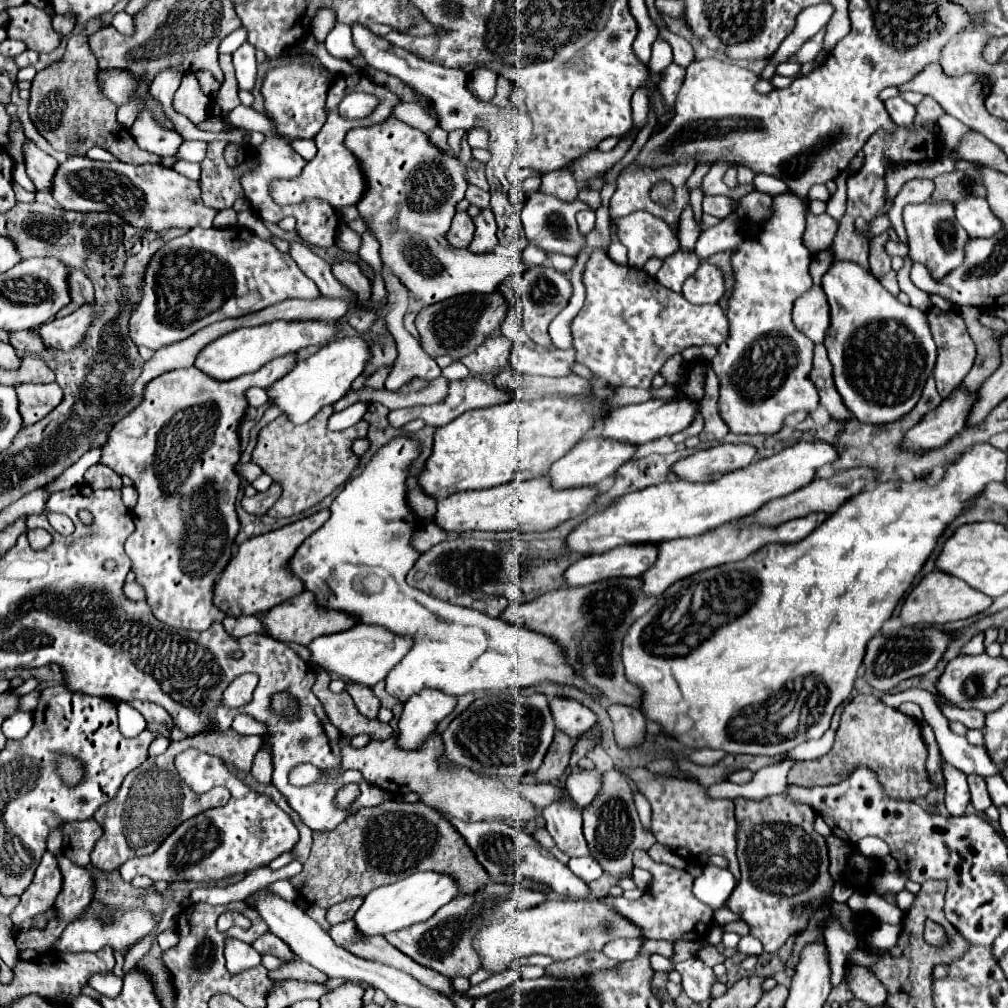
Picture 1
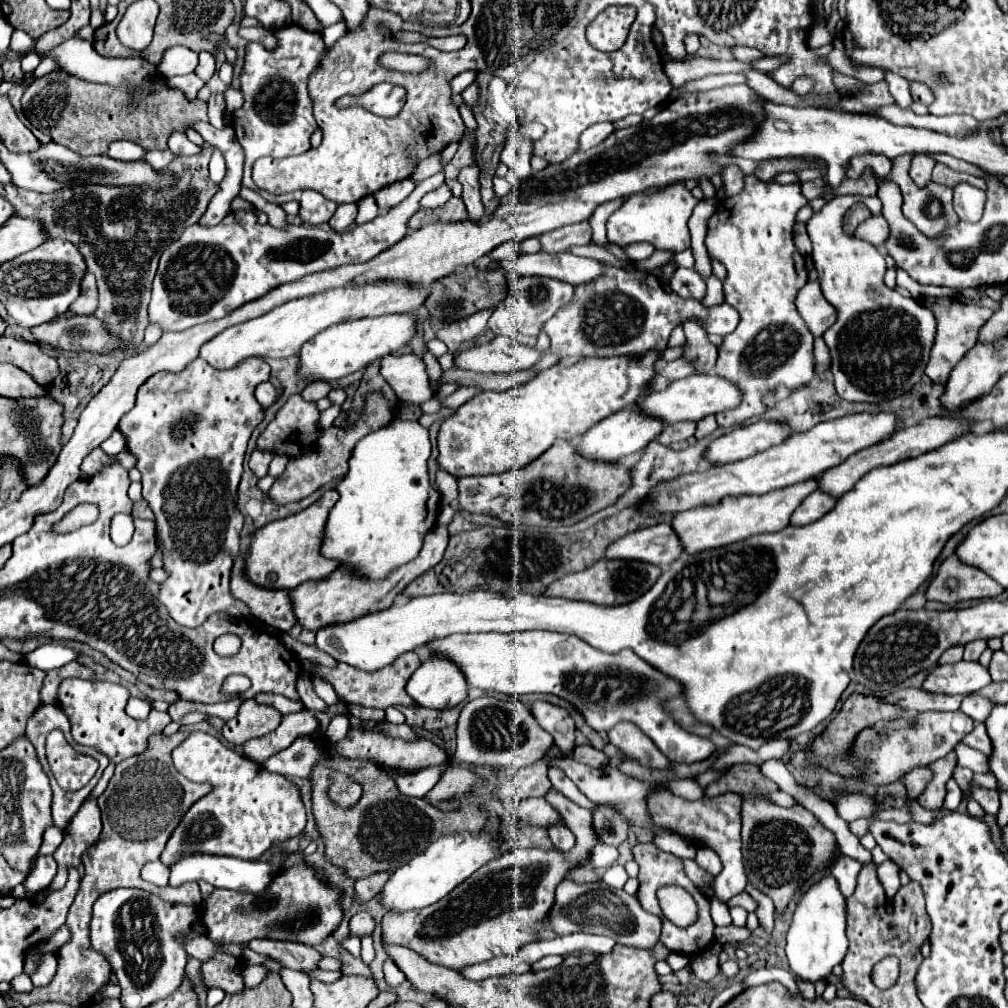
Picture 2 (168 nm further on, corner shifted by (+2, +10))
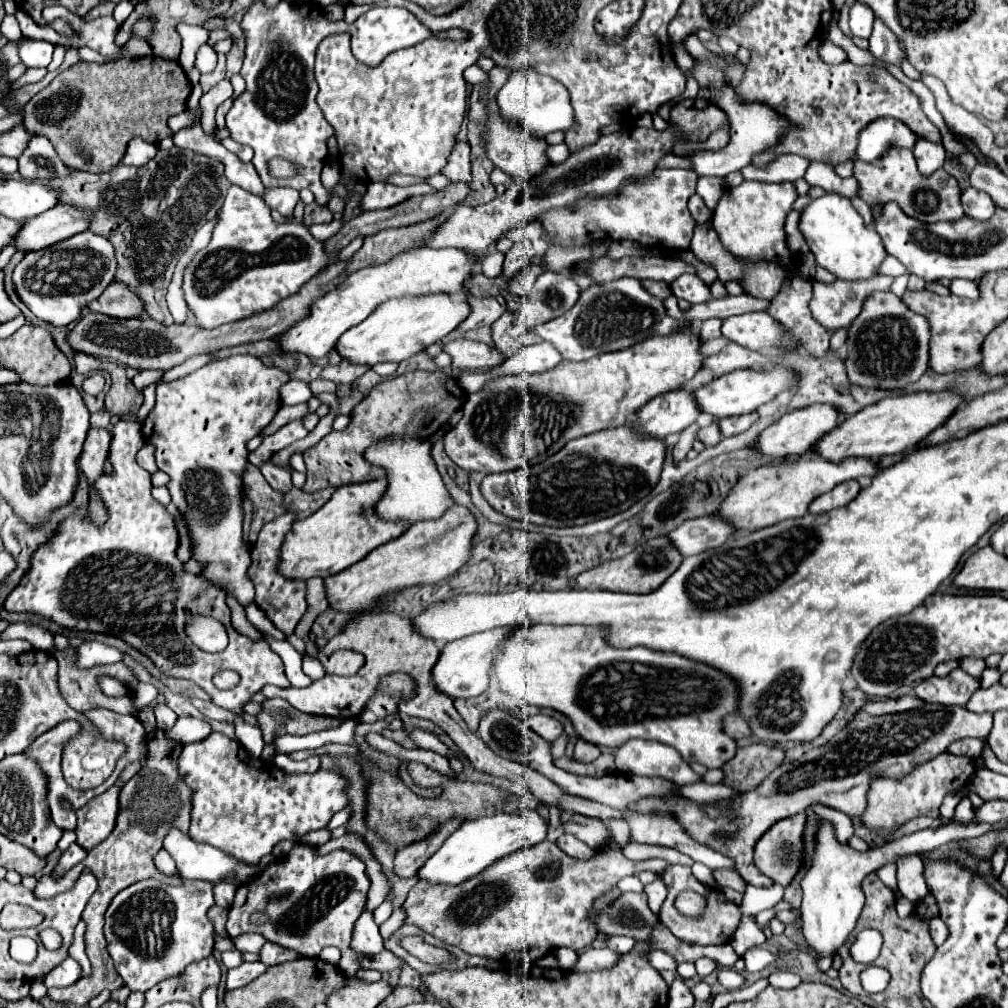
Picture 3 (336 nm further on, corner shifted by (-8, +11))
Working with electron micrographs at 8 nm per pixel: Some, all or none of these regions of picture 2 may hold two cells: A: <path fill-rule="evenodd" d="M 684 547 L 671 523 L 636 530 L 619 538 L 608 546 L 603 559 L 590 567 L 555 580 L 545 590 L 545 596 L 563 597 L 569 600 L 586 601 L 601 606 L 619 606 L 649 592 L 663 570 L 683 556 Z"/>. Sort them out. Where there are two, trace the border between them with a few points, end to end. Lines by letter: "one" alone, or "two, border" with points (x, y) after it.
A: two, border (604, 557), (610, 559), (638, 559), (654, 563), (662, 570)

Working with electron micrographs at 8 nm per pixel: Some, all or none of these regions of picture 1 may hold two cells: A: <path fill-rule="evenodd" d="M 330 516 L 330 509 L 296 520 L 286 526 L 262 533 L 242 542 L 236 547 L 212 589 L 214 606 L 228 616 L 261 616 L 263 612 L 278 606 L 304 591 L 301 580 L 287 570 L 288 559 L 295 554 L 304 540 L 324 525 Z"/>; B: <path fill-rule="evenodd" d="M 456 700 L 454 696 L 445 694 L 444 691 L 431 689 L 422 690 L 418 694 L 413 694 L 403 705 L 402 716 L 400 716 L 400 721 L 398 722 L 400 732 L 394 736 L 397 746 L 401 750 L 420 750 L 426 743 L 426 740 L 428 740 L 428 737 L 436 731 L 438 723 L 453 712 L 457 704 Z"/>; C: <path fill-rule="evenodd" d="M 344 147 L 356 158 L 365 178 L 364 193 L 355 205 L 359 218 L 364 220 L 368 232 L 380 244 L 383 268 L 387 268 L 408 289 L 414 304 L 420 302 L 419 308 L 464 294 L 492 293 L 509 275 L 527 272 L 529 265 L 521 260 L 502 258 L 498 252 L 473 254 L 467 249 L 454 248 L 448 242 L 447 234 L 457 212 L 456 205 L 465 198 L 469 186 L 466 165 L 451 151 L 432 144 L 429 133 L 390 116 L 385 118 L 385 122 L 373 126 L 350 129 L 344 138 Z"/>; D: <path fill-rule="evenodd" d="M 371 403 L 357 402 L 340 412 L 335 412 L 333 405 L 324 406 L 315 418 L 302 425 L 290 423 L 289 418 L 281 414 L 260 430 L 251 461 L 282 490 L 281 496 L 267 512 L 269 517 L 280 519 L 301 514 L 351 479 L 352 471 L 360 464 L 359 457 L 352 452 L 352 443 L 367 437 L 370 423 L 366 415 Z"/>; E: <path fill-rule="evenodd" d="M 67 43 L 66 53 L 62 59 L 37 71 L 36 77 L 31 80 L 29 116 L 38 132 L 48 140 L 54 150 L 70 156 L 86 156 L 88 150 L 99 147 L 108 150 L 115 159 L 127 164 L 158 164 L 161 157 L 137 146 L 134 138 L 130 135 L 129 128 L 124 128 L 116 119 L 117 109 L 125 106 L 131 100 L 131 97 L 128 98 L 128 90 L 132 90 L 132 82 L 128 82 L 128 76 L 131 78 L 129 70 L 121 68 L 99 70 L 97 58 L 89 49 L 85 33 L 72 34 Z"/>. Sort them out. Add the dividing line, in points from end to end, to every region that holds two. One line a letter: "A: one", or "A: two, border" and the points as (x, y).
A: one
B: one
C: one
D: two, border (335, 413), (327, 421), (327, 426), (334, 431), (341, 431), (365, 418)
E: two, border (99, 70), (96, 73), (98, 88), (116, 109)

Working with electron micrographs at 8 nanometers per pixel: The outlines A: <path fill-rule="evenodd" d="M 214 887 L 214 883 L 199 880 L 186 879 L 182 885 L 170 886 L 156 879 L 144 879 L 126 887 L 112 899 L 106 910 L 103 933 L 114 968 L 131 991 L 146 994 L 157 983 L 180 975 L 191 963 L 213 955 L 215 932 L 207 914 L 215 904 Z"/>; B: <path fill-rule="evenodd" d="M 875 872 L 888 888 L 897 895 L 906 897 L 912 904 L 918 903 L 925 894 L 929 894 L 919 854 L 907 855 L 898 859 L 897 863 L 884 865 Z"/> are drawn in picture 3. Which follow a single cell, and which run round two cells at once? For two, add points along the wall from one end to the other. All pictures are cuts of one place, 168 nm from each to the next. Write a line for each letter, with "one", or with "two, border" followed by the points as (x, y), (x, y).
A: one
B: two, border (897, 863), (896, 879), (897, 894)

